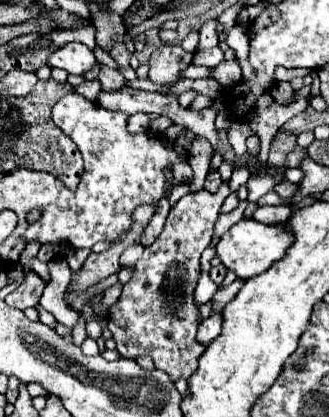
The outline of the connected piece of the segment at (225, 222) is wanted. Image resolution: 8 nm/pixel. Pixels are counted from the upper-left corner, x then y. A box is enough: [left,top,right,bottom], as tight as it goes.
[214,200,248,238]

